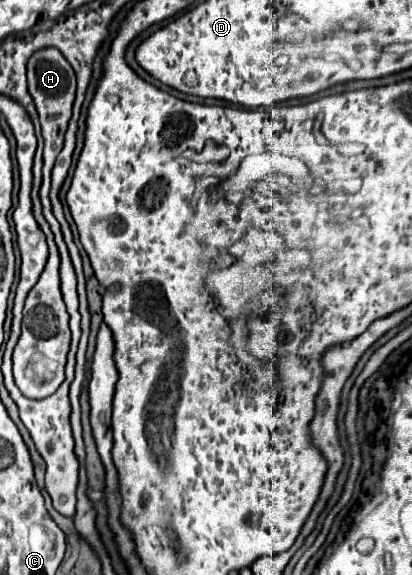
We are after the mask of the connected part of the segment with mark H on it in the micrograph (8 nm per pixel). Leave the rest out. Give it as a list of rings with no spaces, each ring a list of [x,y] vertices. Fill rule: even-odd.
[[[40,49],[36,51],[30,61],[28,61],[28,91],[34,99],[34,105],[40,115],[40,125],[42,125],[42,137],[44,137],[44,169],[42,169],[42,189],[44,195],[42,199],[50,199],[50,175],[52,167],[56,163],[58,153],[62,151],[64,145],[64,133],[68,127],[68,121],[72,117],[72,105],[76,97],[76,75],[70,63],[58,55],[58,49]]]

